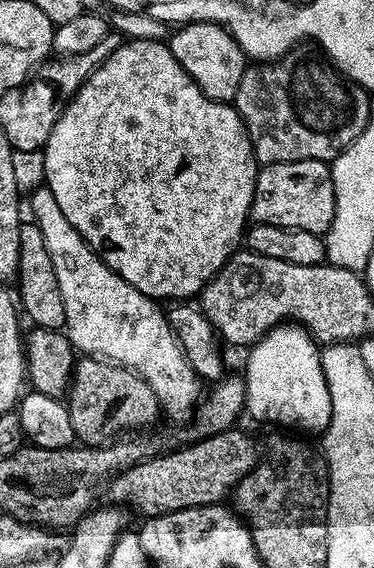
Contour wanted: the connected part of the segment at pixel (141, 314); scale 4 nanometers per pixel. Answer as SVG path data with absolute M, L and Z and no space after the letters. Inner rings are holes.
M40 186L32 196L31 219L38 230L42 230L50 262L54 262L54 274L58 274L64 328L72 347L85 357L129 368L147 382L150 390L154 390L167 415L169 412L172 416L187 417L201 399L202 381L176 343L161 305L151 296L134 290L130 282L100 261L99 254L80 237L74 226L70 226L66 214L62 214L54 194L50 194L46 186Z

